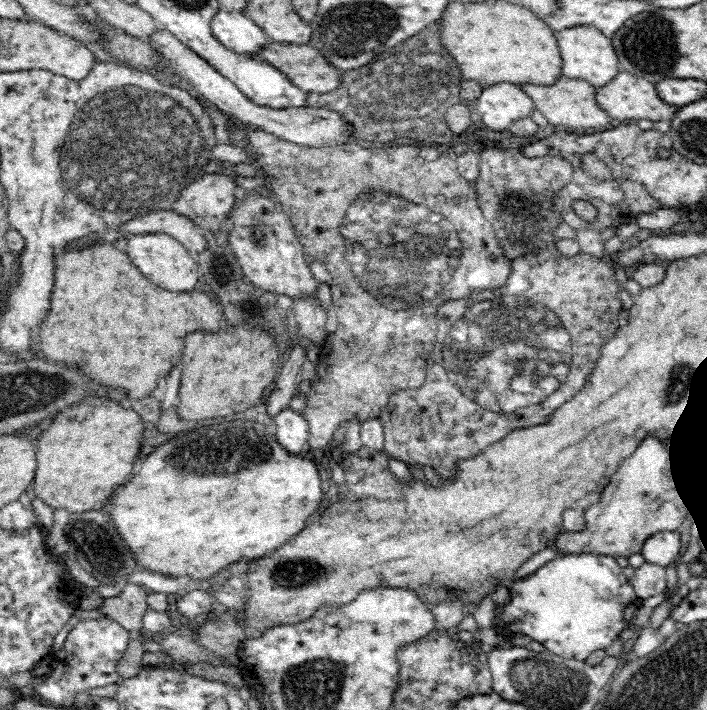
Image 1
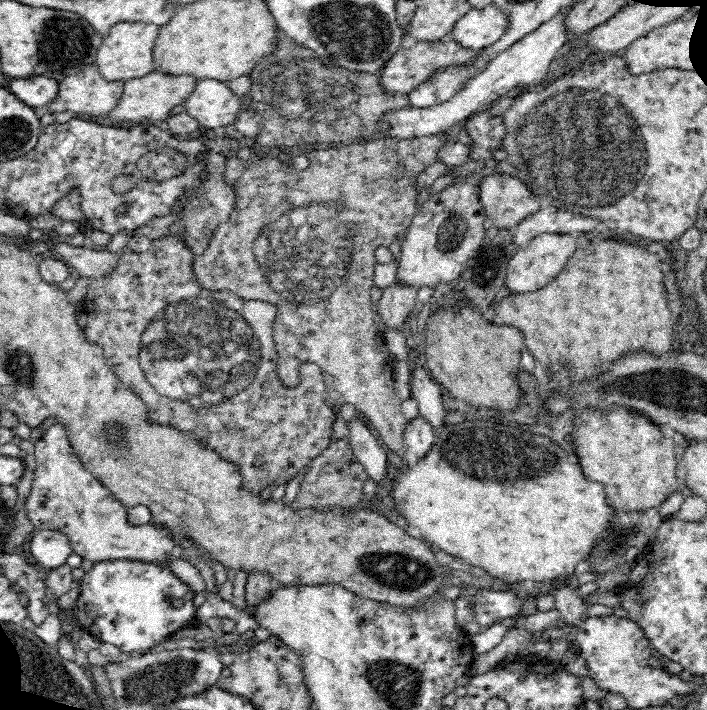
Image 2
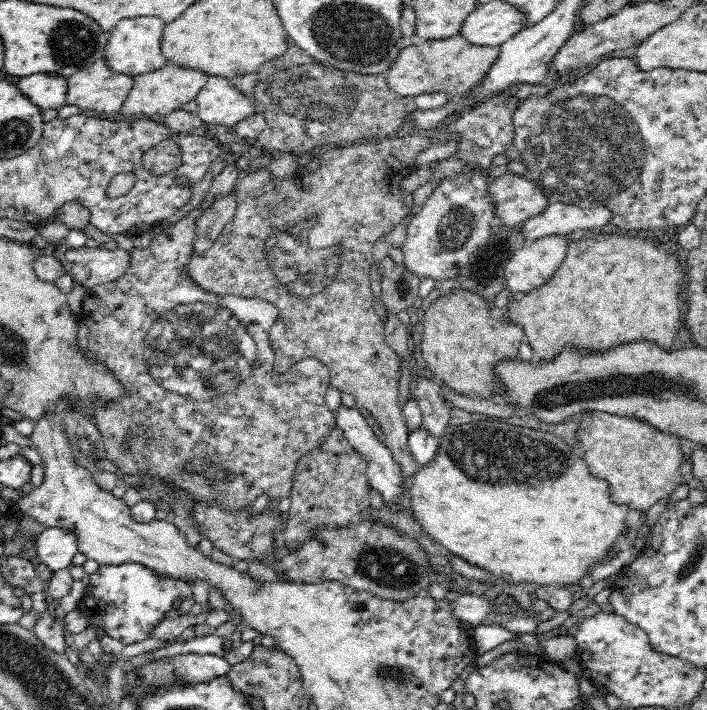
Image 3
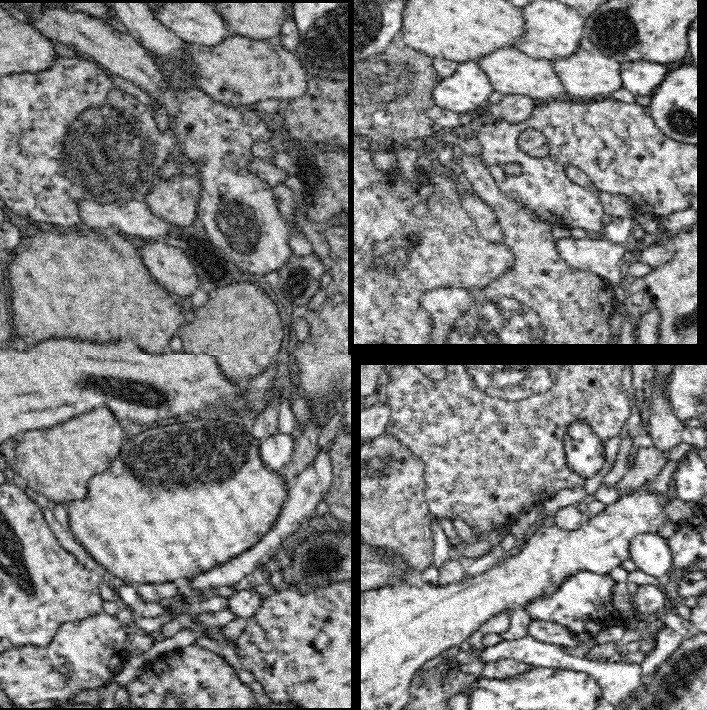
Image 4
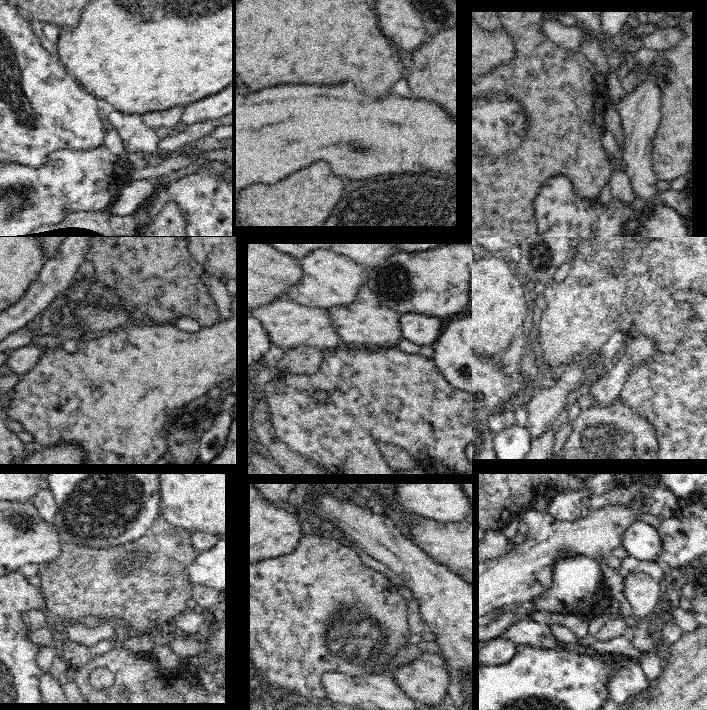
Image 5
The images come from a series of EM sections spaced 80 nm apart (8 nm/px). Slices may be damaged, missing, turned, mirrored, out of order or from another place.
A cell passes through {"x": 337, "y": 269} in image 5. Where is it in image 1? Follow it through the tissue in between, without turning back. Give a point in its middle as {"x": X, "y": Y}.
{"x": 588, "y": 55}

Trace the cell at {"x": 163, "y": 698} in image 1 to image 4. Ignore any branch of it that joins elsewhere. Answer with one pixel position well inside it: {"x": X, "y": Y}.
{"x": 212, "y": 696}

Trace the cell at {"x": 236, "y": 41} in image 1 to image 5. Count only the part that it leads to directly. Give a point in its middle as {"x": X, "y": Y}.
{"x": 438, "y": 497}

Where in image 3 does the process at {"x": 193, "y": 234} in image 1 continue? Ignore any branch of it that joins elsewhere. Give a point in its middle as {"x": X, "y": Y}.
{"x": 564, "y": 219}

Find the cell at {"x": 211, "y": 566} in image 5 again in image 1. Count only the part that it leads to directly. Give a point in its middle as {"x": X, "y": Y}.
{"x": 499, "y": 107}

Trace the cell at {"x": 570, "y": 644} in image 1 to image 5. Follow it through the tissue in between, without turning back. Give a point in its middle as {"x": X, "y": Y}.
{"x": 577, "y": 580}

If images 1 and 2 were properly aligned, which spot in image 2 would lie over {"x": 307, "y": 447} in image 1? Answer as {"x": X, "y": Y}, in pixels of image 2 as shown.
{"x": 399, "y": 447}

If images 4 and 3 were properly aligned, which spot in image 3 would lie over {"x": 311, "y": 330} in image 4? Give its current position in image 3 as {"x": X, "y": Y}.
{"x": 389, "y": 328}

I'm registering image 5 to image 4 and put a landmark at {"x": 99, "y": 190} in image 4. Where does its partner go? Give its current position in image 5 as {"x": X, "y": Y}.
{"x": 355, "y": 672}

